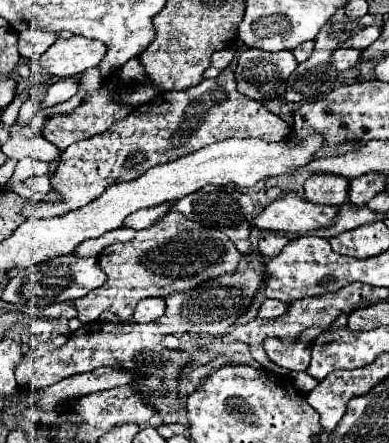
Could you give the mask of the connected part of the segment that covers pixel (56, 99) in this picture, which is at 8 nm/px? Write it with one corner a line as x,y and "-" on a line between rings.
57,78
47,90
43,106
53,106
53,104
69,100
71,96
77,94
77,86
79,86
77,78

